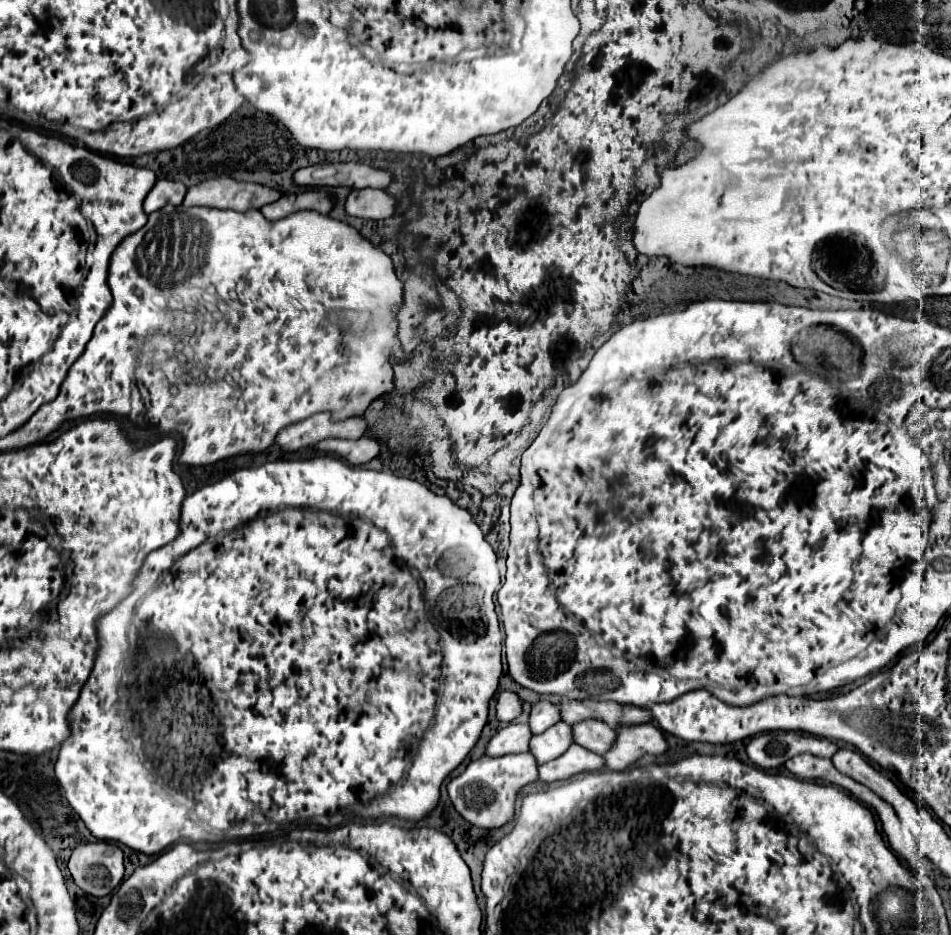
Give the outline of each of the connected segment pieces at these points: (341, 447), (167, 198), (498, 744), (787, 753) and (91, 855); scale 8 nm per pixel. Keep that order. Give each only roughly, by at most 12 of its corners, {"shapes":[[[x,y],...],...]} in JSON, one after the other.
{"shapes":[[[326,438],[314,450],[336,454],[350,464],[378,456],[376,440]],[[158,180],[144,200],[144,212],[180,206],[182,182]],[[512,722],[490,738],[490,758],[528,752],[532,732]],[[764,732],[746,744],[752,764],[778,768],[796,754],[830,758],[832,740]],[[78,844],[68,870],[92,896],[112,894],[124,878],[116,844]]]}

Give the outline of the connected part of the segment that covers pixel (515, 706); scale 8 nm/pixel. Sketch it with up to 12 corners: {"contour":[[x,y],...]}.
{"contour":[[500,692],[496,718],[502,724],[512,722],[522,704],[514,692]]}

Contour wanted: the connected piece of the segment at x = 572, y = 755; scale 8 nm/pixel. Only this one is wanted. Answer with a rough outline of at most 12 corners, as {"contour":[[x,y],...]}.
{"contour":[[574,744],[556,760],[540,764],[542,782],[600,770],[598,754]]}

